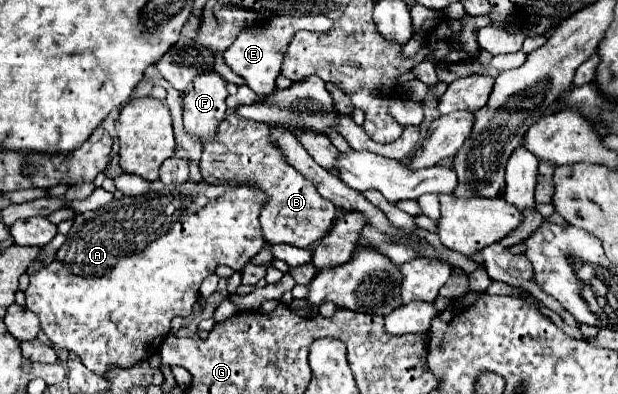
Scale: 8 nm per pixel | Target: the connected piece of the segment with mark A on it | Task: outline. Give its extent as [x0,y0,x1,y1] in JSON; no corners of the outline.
[26,180,268,376]

